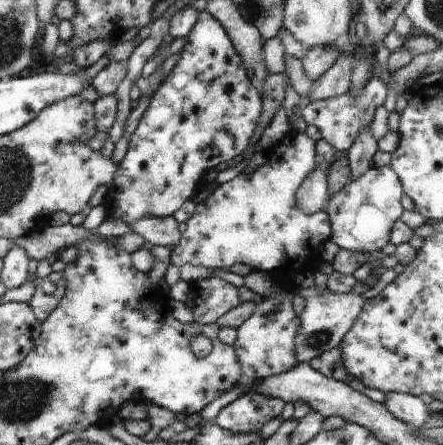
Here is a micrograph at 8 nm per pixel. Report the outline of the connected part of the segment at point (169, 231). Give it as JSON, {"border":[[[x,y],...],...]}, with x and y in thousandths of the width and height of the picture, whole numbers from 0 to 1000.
{"border":[[[391,485],[384,490],[323,488],[318,494],[293,506],[300,524],[309,524],[330,544],[354,553],[368,551],[393,560],[409,535],[404,503]]]}

